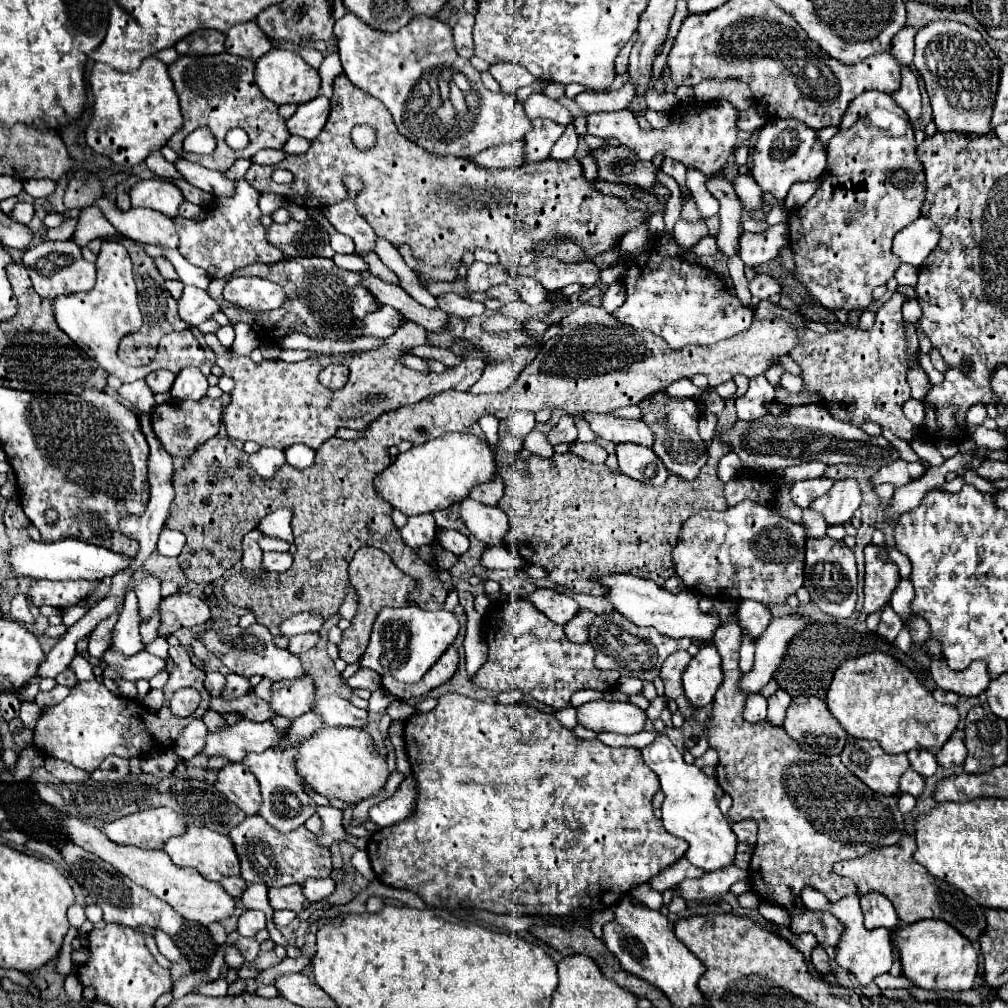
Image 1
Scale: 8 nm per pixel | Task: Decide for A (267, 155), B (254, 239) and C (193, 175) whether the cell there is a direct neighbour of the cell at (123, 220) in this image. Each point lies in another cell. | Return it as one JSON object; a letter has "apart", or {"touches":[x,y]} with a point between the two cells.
{"A":"apart","B":{"touches":[176,232]},"C":"apart"}

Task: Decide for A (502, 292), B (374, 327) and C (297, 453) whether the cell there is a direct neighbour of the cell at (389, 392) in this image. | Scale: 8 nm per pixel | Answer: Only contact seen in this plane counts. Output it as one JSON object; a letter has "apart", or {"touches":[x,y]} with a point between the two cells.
{"A":"apart","B":{"touches":[395,330]},"C":{"touches":[301,443]}}

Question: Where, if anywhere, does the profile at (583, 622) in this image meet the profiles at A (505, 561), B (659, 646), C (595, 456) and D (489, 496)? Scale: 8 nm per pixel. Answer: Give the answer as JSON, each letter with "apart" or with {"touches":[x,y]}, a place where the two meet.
{"A":"apart","B":{"touches":[589,628]},"C":"apart","D":"apart"}

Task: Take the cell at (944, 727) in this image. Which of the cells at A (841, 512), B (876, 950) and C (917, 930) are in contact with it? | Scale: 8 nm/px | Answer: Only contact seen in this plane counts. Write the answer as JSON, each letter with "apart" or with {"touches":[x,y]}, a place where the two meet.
{"A":"apart","B":"apart","C":"apart"}

